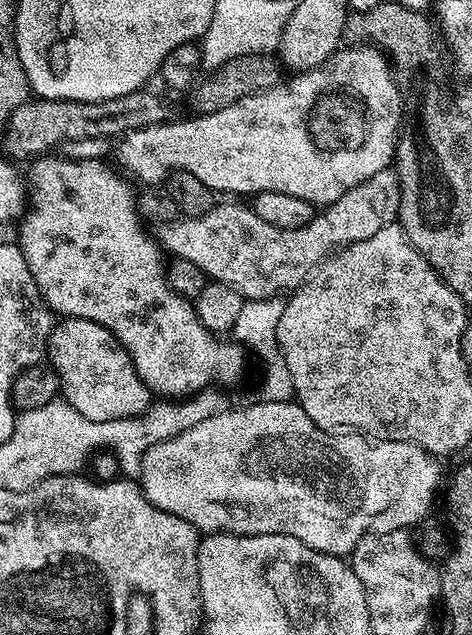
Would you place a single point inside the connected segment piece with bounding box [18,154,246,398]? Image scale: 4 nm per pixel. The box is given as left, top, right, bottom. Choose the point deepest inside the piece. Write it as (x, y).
(90, 258)

